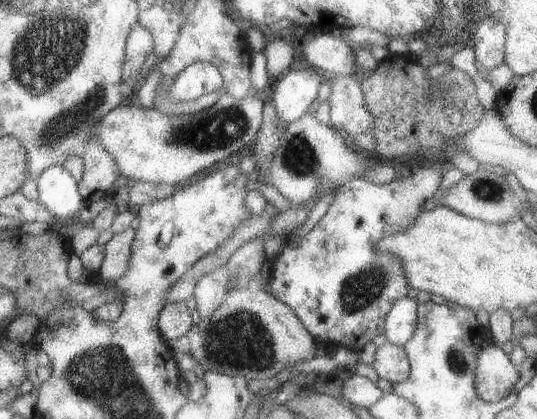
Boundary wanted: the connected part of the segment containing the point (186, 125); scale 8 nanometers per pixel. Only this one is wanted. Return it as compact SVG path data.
M220 92L220 97L215 105L212 105L210 109L192 113L192 115L164 115L154 107L146 108L142 105L124 103L94 127L94 137L98 139L99 143L106 145L108 152L112 153L115 162L123 171L124 177L137 182L182 185L209 171L214 163L224 161L230 155L238 153L248 143L252 145L261 127L264 105L261 99L253 95L249 94L242 99L236 99L229 92Z

